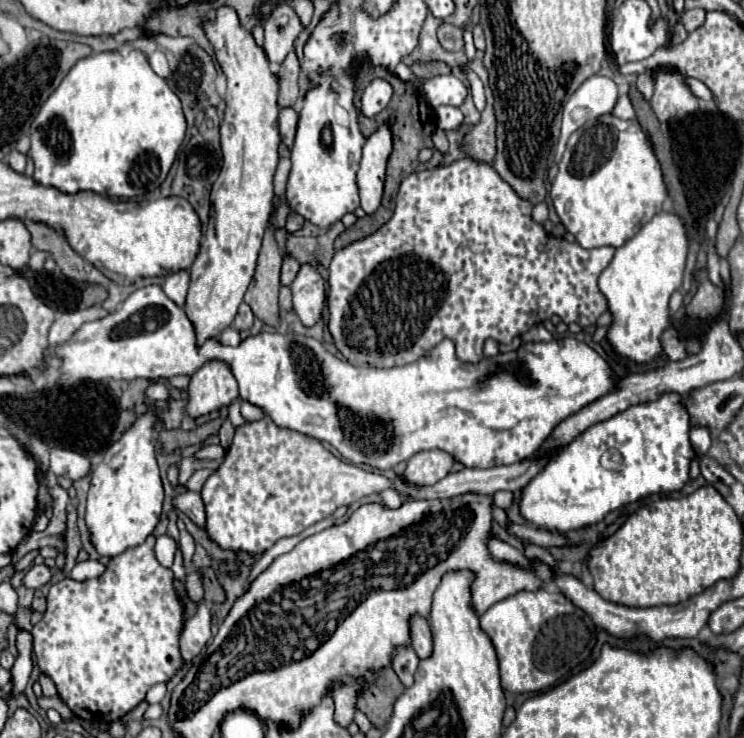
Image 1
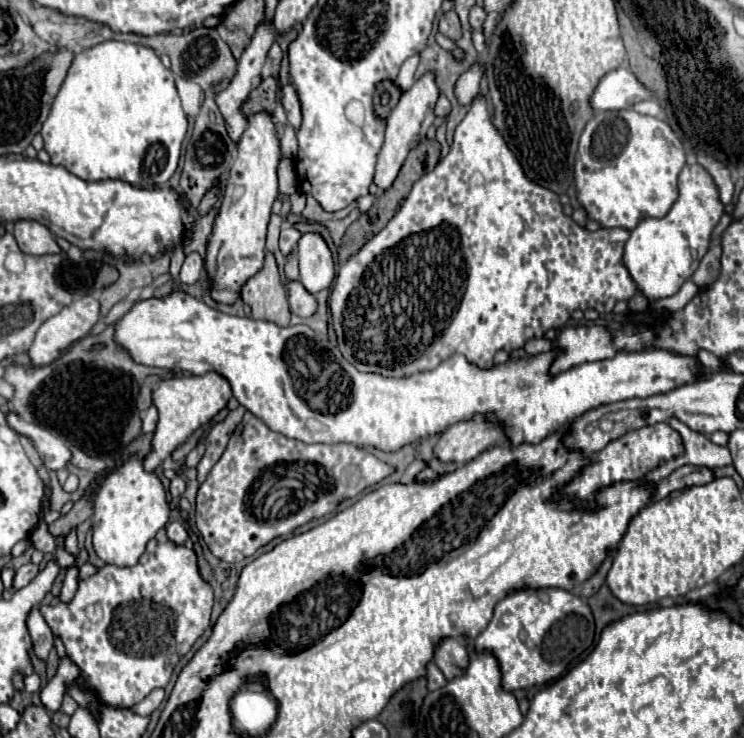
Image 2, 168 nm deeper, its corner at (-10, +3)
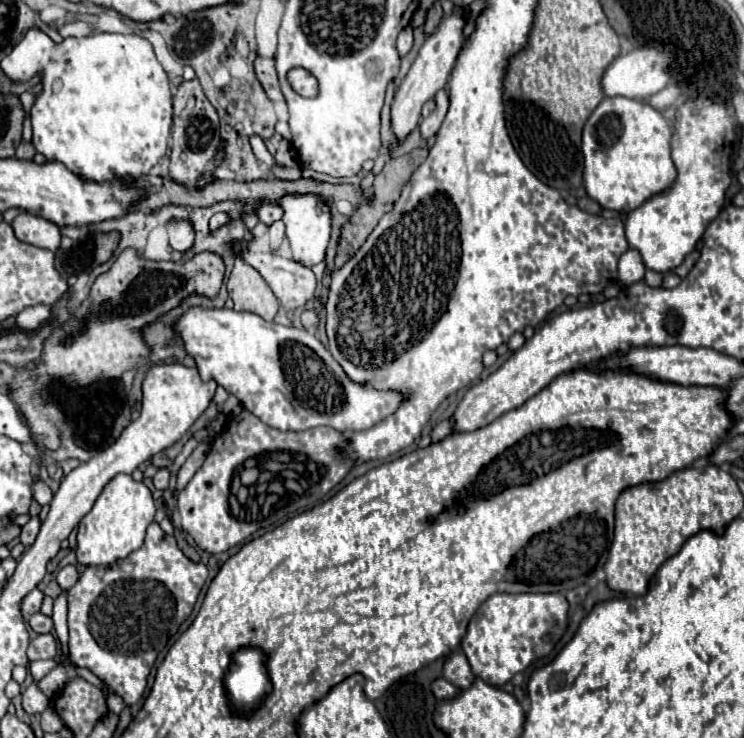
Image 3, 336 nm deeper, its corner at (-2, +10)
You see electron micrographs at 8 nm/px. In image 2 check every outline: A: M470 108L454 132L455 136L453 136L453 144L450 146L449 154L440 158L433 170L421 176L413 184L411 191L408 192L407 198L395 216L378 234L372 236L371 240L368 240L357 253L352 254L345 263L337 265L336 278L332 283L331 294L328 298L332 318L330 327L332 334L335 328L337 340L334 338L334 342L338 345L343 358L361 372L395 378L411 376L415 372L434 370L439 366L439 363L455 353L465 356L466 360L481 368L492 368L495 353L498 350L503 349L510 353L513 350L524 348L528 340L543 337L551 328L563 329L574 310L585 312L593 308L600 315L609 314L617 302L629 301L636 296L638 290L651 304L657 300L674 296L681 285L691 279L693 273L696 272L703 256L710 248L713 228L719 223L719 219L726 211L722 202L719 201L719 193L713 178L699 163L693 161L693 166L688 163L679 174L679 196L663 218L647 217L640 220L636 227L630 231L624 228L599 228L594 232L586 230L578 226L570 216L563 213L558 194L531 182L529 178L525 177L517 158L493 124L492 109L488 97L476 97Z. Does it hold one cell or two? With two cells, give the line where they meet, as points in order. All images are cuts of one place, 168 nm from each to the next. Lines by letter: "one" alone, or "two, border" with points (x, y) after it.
A: two, border (630, 231), (623, 246), (621, 262), (636, 290)

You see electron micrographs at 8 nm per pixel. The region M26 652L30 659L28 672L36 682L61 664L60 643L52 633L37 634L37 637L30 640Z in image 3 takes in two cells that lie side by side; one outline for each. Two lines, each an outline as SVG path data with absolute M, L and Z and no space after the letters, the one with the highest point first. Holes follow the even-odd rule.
M52 633L37 634L37 637L30 640L27 657L30 661L59 659L61 653L60 643Z
M51 659L51 660L35 660L30 661L28 664L28 672L30 672L34 681L40 681L45 675L48 675L52 669L55 669L61 664L60 659Z

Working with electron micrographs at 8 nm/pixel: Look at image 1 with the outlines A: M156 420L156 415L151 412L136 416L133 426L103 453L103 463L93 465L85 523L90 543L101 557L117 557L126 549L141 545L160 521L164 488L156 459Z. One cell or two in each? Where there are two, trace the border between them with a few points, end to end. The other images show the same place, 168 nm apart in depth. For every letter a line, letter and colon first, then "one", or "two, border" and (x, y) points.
A: one

